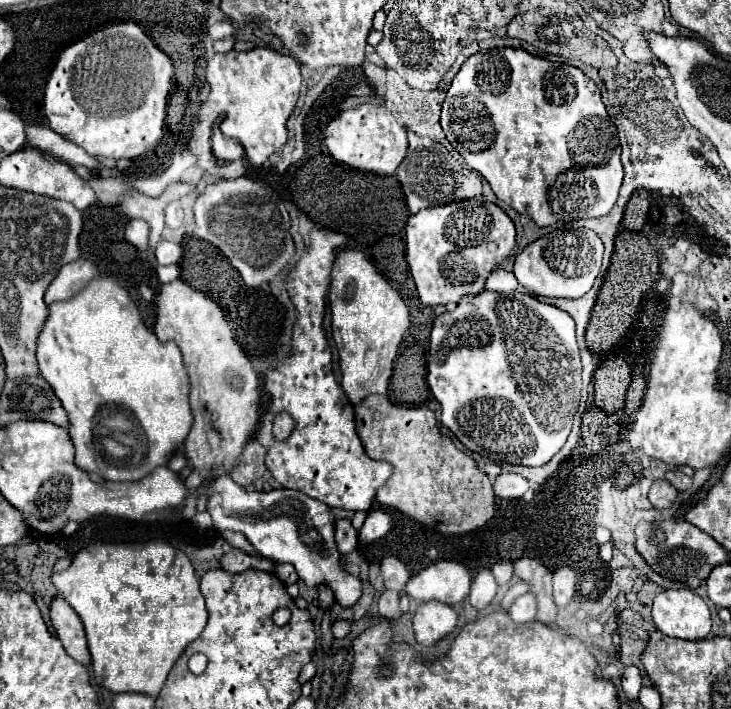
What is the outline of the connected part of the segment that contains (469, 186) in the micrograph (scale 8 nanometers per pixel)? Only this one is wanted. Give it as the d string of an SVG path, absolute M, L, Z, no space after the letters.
M408 130L408 152L402 164L398 166L396 174L402 184L408 210L412 214L420 212L428 206L440 206L450 204L454 200L464 198L480 198L482 196L482 178L476 170L468 168L464 158L458 152L448 152L440 142L432 138L416 136L412 130Z

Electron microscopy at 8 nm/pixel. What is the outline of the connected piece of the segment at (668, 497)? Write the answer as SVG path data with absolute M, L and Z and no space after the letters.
M656 480L652 486L650 486L650 492L648 492L648 500L652 502L654 508L658 510L664 510L664 508L670 508L674 504L678 496L678 490L668 482L668 480Z

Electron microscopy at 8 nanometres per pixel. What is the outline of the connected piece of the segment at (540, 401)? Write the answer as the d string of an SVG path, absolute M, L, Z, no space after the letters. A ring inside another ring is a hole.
M484 290L478 296L464 296L460 300L460 304L456 306L456 310L452 312L444 312L434 320L432 326L432 334L430 334L430 352L428 352L428 386L434 394L434 398L440 402L442 406L442 424L446 428L450 428L458 440L472 452L478 452L494 462L508 462L508 464L522 464L522 466L542 466L546 464L566 442L572 422L570 418L574 418L574 412L578 410L578 406L592 406L592 388L584 386L582 380L582 364L580 364L580 350L576 344L576 334L574 334L574 320L568 312L552 306L552 304L544 304L540 300L536 300L532 294L528 292L512 292L512 294L500 294L500 292L492 292L492 290ZM534 348L540 348L540 354L550 354L554 366L544 366L544 358L540 358L540 354L534 354Z

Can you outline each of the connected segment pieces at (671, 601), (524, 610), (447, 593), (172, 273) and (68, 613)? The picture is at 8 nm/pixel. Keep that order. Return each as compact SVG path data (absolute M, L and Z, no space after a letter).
M664 590L654 598L652 620L670 638L702 640L710 634L710 610L692 590Z
M534 594L518 596L510 606L510 616L514 622L532 622L536 618L536 596Z
M440 560L410 578L406 592L422 602L438 600L444 604L456 604L468 596L470 580L472 576L464 564Z
M170 264L170 266L158 266L156 274L158 274L162 284L168 284L168 282L172 282L172 280L176 280L180 276L180 270L178 270L178 266Z
M54 600L50 606L50 622L52 622L56 636L64 644L64 650L76 662L90 666L92 660L90 660L90 652L86 646L84 626L82 626L82 620L78 618L78 614L72 610L72 606L68 606L68 602L64 602L64 600Z

